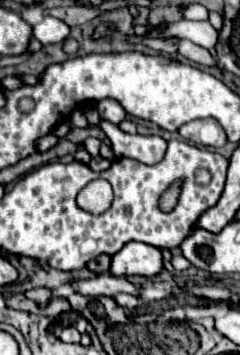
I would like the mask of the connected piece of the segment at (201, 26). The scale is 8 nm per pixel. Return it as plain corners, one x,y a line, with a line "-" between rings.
178,21
168,27
160,29
160,38
178,37
178,39
190,39
192,43
198,43
206,49
212,49
218,39
218,31
210,25
210,21

